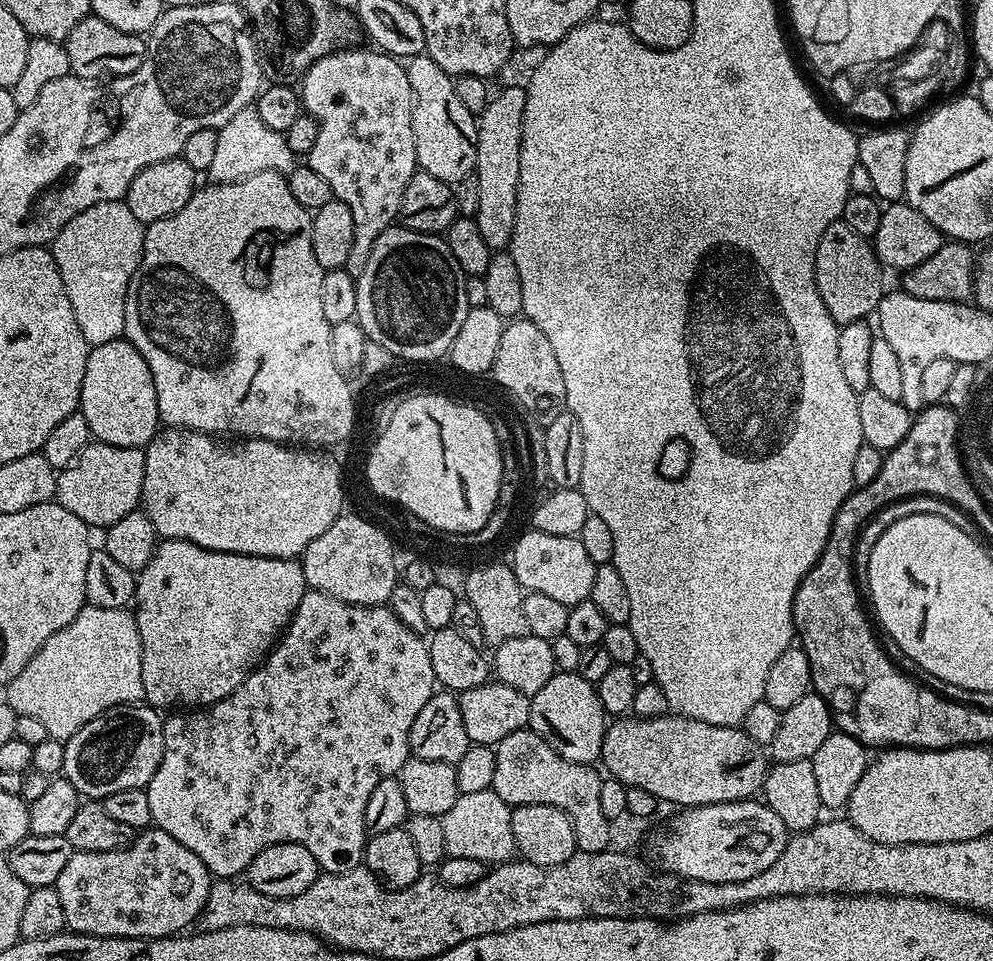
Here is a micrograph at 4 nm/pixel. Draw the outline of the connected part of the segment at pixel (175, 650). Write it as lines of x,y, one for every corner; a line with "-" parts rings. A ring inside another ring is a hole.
161,539
156,545
152,561
140,569
136,576
136,595
134,597
134,615
138,634
142,638
142,686
144,700
157,710
180,710
185,706
207,706
218,703
246,679
250,673
264,663
264,657
272,651
283,631
292,621
296,609
300,607
302,598
308,588
304,577
304,565
299,559
279,560
269,556
243,556
237,552
211,552
209,548
198,546
189,540

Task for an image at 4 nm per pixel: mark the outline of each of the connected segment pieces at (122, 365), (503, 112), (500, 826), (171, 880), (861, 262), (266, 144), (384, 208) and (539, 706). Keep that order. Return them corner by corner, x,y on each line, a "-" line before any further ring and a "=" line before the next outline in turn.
128,339
102,342
88,353
86,374
82,378
79,409
90,426
93,437
101,444
123,448
144,448
161,427
154,378
146,358
=
508,86
489,99
486,110
480,112
476,121
476,167
478,178
478,210
476,225
485,239
486,246
493,251
505,251
512,243
514,222
517,220
518,175
521,174
522,116
525,114
525,94
523,86
=
491,788
478,790
478,794
460,794
442,818
446,834
448,856
474,858
486,866
495,866
513,859
516,843
512,833
512,808
498,798
=
152,826
147,830
141,831
139,835
133,839
132,843
125,844
114,850
106,850
105,852
73,852
70,862
66,862
62,874
58,874
55,887
58,890
58,899
62,902
62,910
66,913
66,925
71,931
79,932
82,936
117,936
118,938
130,938
131,940
161,940
164,936
174,936
185,931
187,924
196,924
198,917
204,910
204,903
208,897
208,891
212,885
213,877
210,875
208,868
202,862
202,858
198,858
198,854
194,854
194,850
186,850
186,846
182,846
182,842
178,842
178,838
174,838
170,834
166,834
158,827
=
843,219
835,220
830,226
826,226
814,258
814,278
818,294
826,304
830,318
834,318
836,324
843,326
859,320
867,321
875,313
886,291
886,285
880,281
880,272
882,273
882,265
876,257
876,249
865,237
854,234
854,230
850,230
850,226
846,226
=
249,106
238,110
226,126
218,129
218,147
214,159
210,161
207,175
213,181
229,184
242,178
250,178
250,174
263,172
281,172
288,176
298,166
298,158
290,150
283,132
270,130
262,118
258,118
255,107
=
345,46
318,58
318,62
314,62
299,77
298,91
303,111
316,121
314,146
308,151
306,164
307,167
314,169
317,174
322,174
322,178
326,178
326,182
330,182
330,190
335,199
341,200
346,206
350,206
350,218
354,218
354,242
350,242
350,254
346,254
346,262
343,267
351,276
359,278
362,270
366,270
366,262
370,258
370,250
374,250
374,242
378,242
380,235
397,223
402,206
402,194
406,194
406,182
410,182
410,178
418,171
418,165
416,162
416,147
414,146
414,126
412,125
412,87
410,86
407,67
397,57
390,56
387,52
373,50
371,47
368,47
369,49
356,47
=
557,670
538,690
538,694
530,697
530,714
528,727
538,733
543,740
562,758
570,758
570,762
595,765
600,760
600,751
604,741
606,713
596,693
596,685
586,682
577,672
561,672

